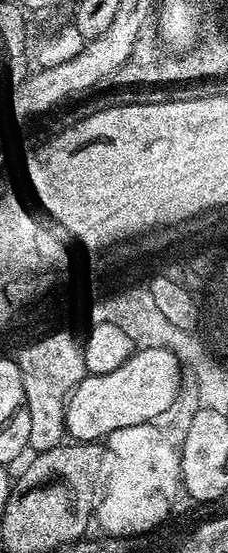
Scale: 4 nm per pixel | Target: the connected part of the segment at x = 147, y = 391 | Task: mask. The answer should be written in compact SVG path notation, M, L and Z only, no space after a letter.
M167 348L138 349L115 372L106 374L86 373L65 403L65 433L74 442L97 442L105 440L116 429L130 428L131 425L141 425L160 419L169 412L181 386L182 373L180 362Z

